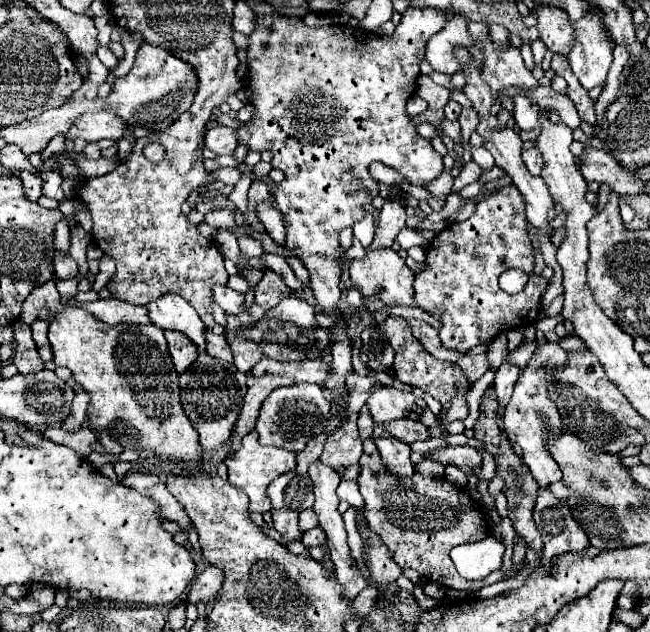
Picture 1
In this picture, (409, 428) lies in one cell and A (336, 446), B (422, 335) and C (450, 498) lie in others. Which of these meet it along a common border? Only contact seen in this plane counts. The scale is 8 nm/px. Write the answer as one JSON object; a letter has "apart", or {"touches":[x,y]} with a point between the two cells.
{"A":"apart","B":"apart","C":"apart"}

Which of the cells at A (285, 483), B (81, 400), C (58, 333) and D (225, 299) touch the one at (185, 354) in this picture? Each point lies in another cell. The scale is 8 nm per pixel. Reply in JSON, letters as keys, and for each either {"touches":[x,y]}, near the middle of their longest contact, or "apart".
{"A":"apart","B":"apart","C":{"touches":[169,353]},"D":"apart"}

